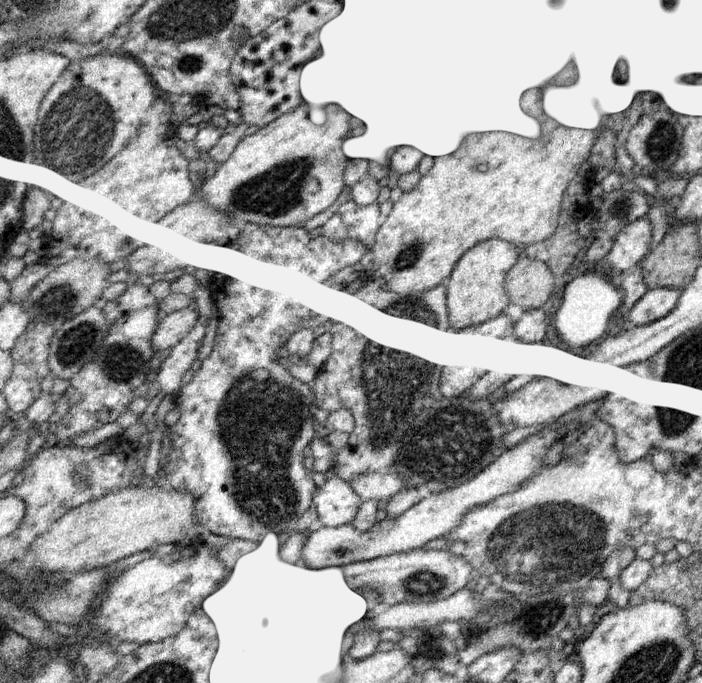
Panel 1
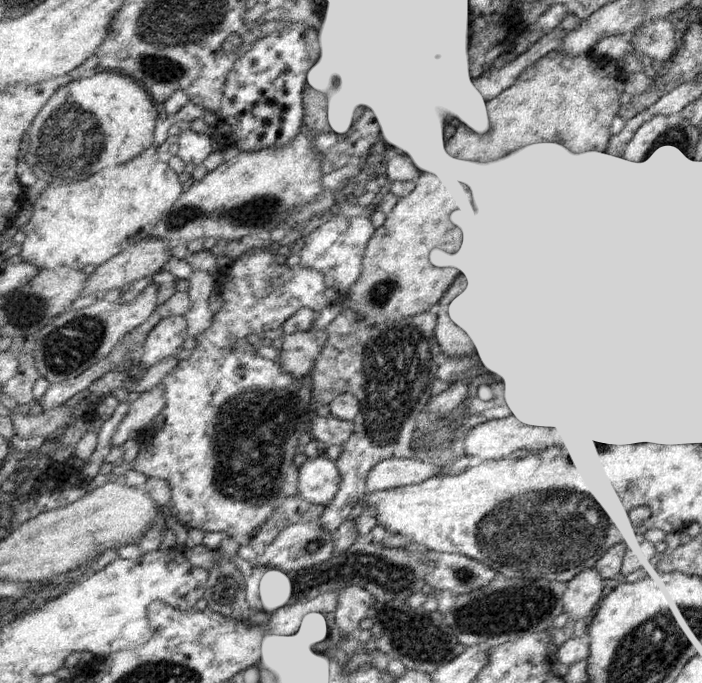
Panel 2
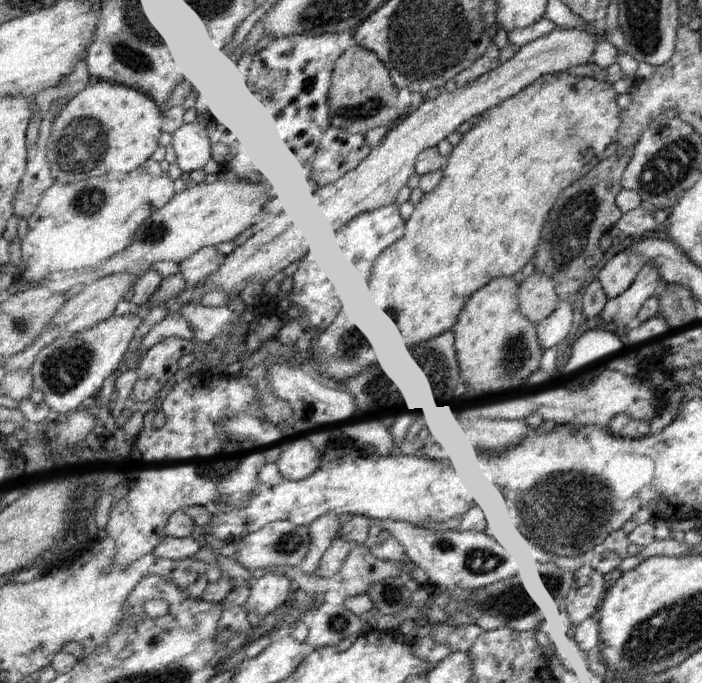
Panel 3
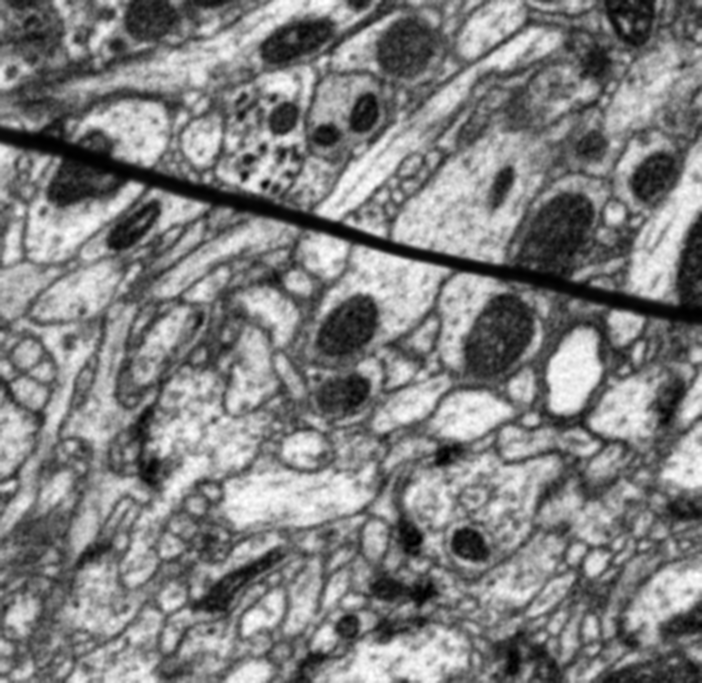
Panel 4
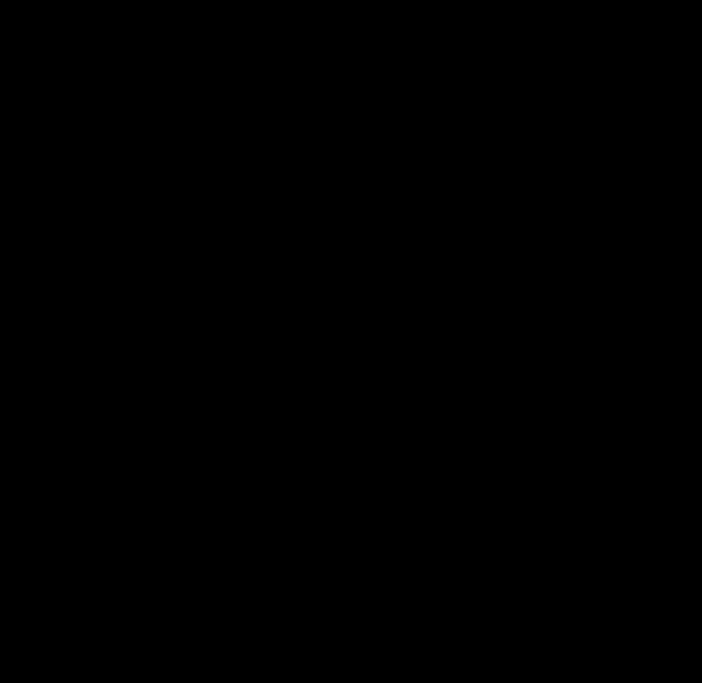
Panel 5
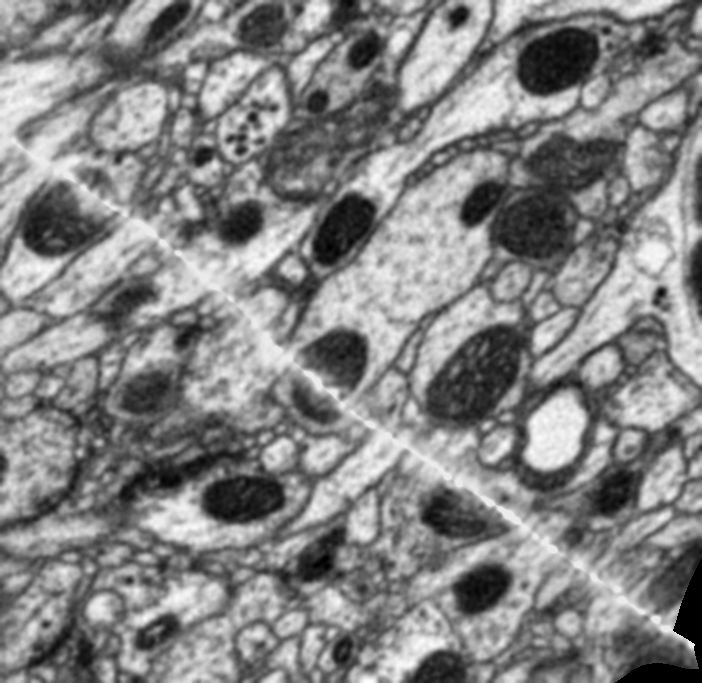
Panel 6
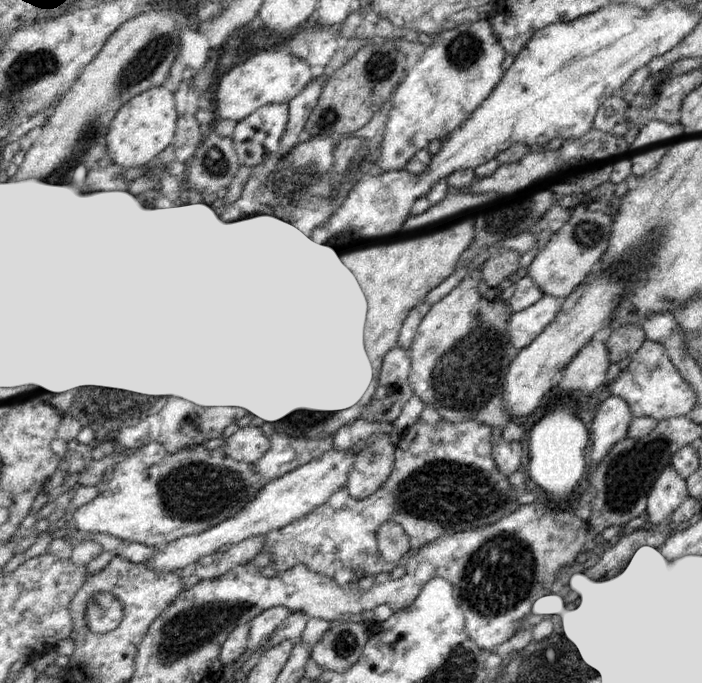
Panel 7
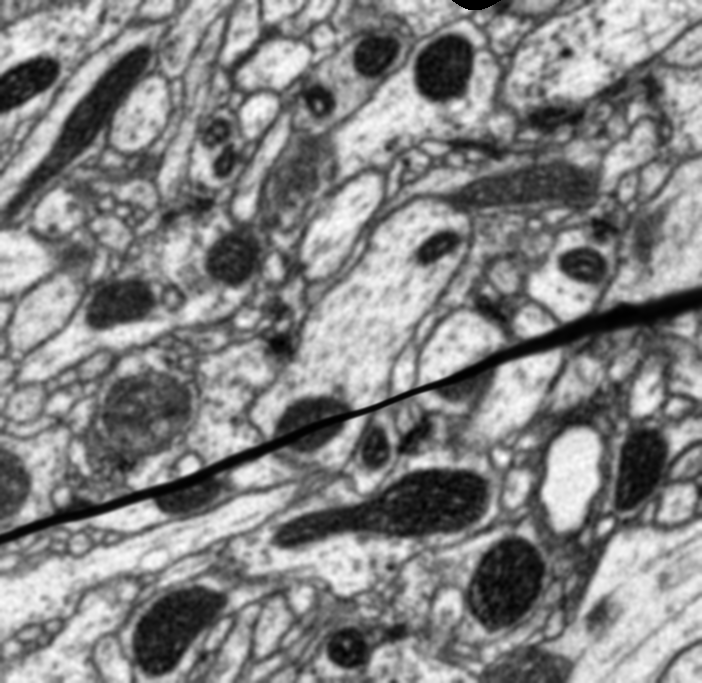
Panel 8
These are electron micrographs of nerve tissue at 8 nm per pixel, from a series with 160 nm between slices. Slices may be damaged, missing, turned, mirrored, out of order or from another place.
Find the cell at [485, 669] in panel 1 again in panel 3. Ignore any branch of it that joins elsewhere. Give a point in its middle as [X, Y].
[446, 681]

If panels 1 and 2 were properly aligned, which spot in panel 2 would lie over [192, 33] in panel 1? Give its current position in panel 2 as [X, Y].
[181, 47]

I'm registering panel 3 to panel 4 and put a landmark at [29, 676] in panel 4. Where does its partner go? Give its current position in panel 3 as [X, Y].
[7, 682]

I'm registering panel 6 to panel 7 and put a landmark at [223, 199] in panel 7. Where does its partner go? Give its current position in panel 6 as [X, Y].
[212, 183]

